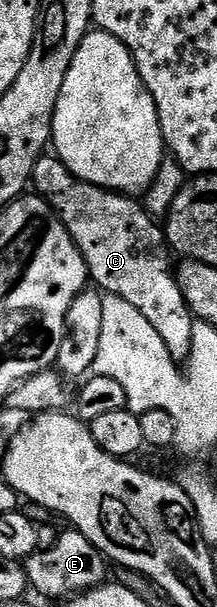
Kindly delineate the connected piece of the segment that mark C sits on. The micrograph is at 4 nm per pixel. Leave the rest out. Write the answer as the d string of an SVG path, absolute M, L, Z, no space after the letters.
M53 154L39 157L31 184L36 195L50 204L71 234L89 268L90 281L102 293L131 302L155 326L171 358L188 361L193 349L195 317L177 285L174 265L169 265L171 249L164 227L140 203L137 205L134 197L88 184Z

